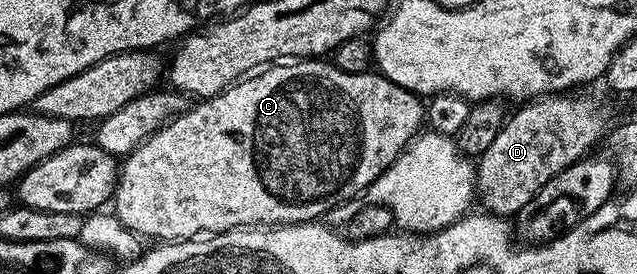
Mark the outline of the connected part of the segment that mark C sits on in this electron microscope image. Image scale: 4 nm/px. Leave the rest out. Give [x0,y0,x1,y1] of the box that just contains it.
[114,58,426,242]

